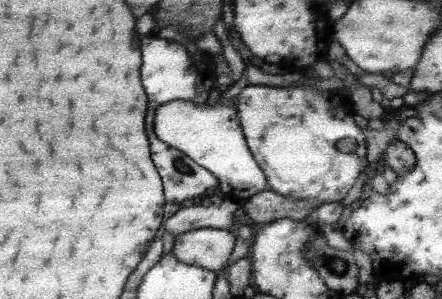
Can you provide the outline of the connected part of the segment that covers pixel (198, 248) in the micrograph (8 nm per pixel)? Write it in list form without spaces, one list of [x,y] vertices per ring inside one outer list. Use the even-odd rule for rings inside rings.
[[[202,227],[176,235],[173,252],[183,262],[214,271],[228,267],[239,237],[228,229]]]

